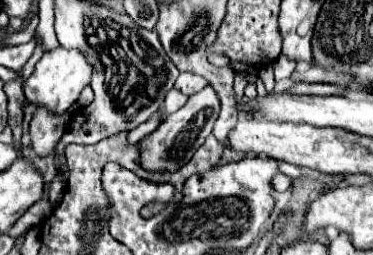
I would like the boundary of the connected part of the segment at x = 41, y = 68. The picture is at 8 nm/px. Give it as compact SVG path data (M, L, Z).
M56 47L44 53L42 59L36 63L32 75L24 81L24 95L32 105L44 107L54 115L64 115L78 101L80 91L88 83L90 83L90 65L86 63L84 55L74 49Z

